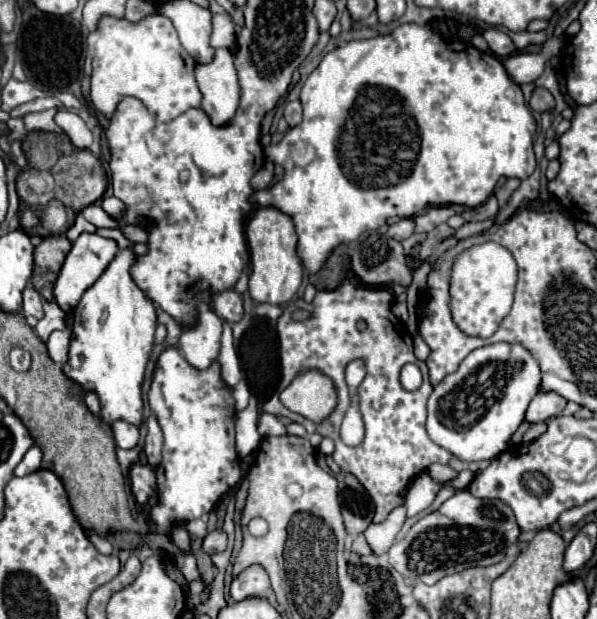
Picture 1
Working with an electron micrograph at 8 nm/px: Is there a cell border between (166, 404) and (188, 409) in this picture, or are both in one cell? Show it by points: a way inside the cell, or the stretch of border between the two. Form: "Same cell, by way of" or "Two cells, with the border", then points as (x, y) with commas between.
Same cell, by way of (176, 401)

